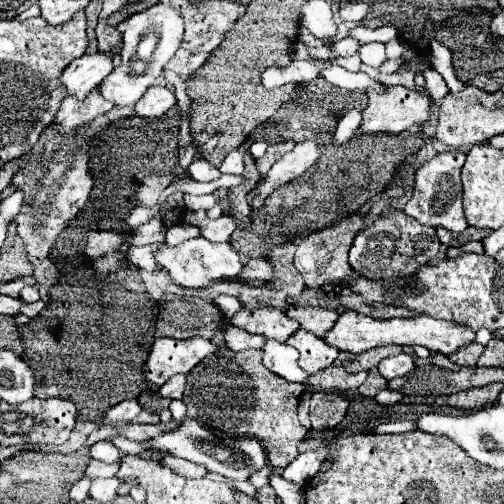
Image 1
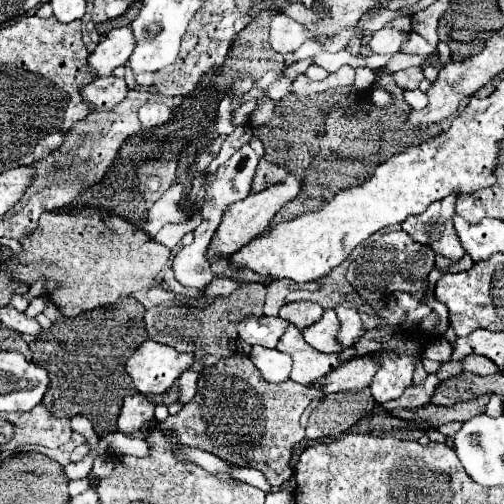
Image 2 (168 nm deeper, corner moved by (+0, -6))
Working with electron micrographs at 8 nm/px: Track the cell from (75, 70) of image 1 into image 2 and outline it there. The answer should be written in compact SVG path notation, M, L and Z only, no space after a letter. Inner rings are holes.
M129 26L111 30L95 48L95 52L89 56L89 70L97 76L107 76L113 72L113 68L123 66L131 52L135 50L135 36Z

